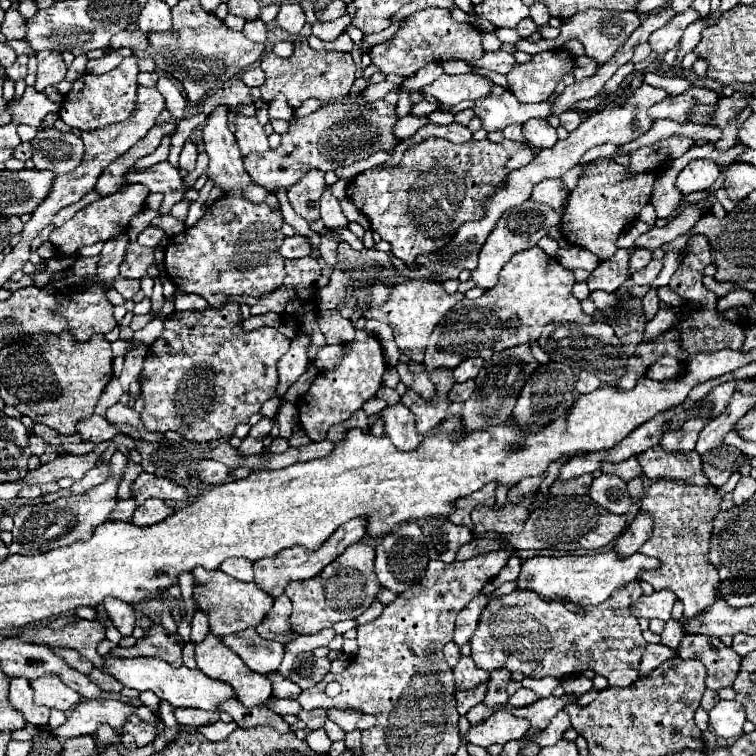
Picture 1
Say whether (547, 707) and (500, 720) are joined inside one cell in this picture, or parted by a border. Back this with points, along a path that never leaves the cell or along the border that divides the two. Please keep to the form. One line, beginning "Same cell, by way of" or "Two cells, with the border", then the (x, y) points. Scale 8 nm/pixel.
Two cells, with the border (503, 708), (507, 711), (513, 712), (516, 716), (529, 720), (532, 729)

